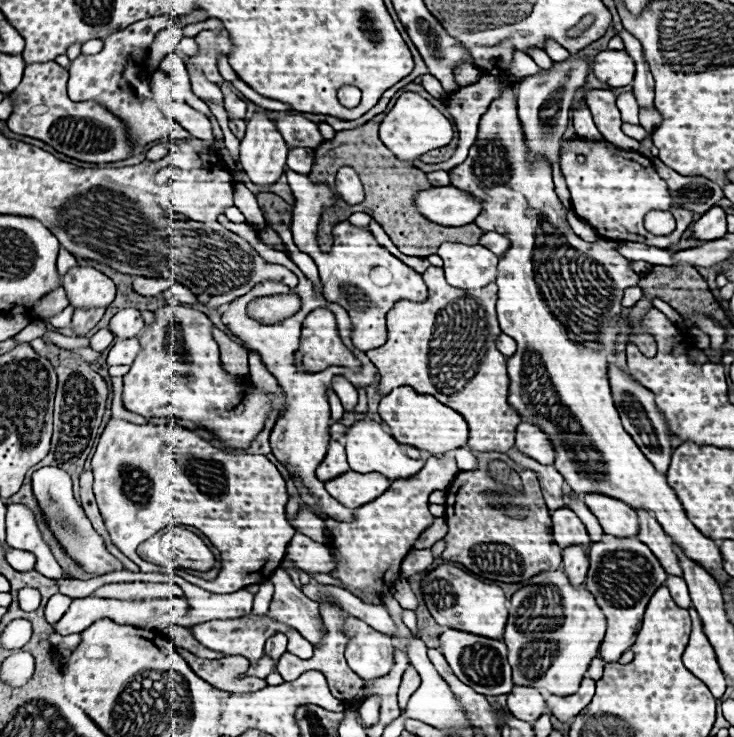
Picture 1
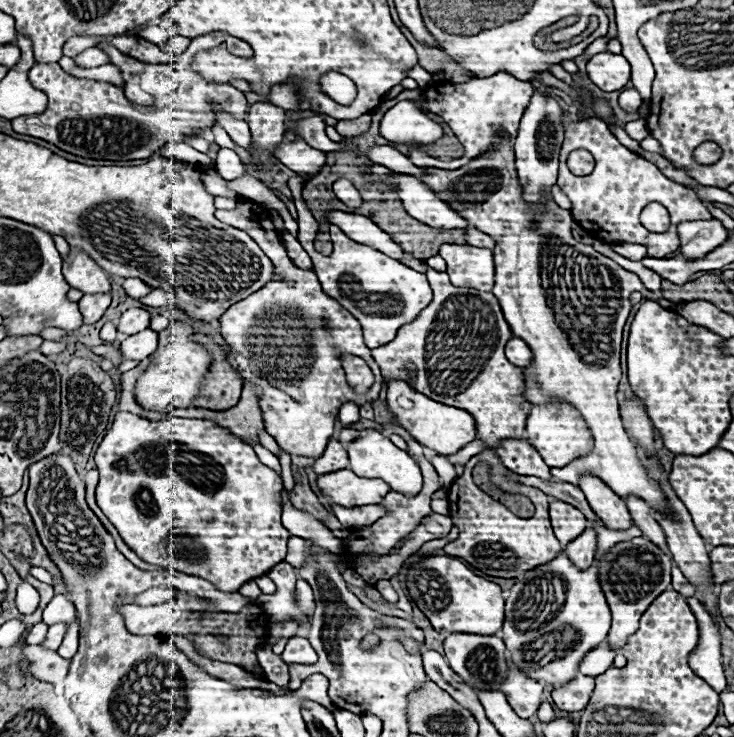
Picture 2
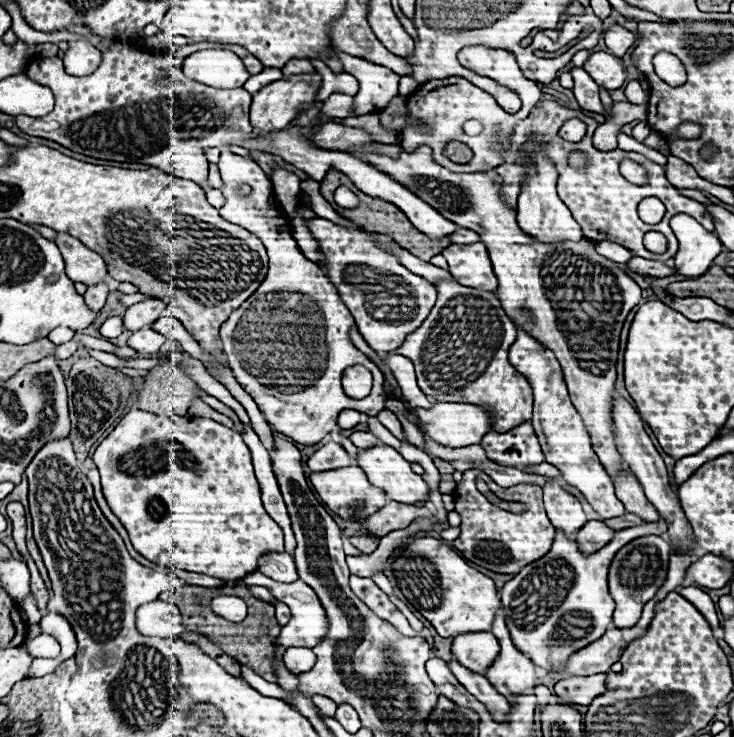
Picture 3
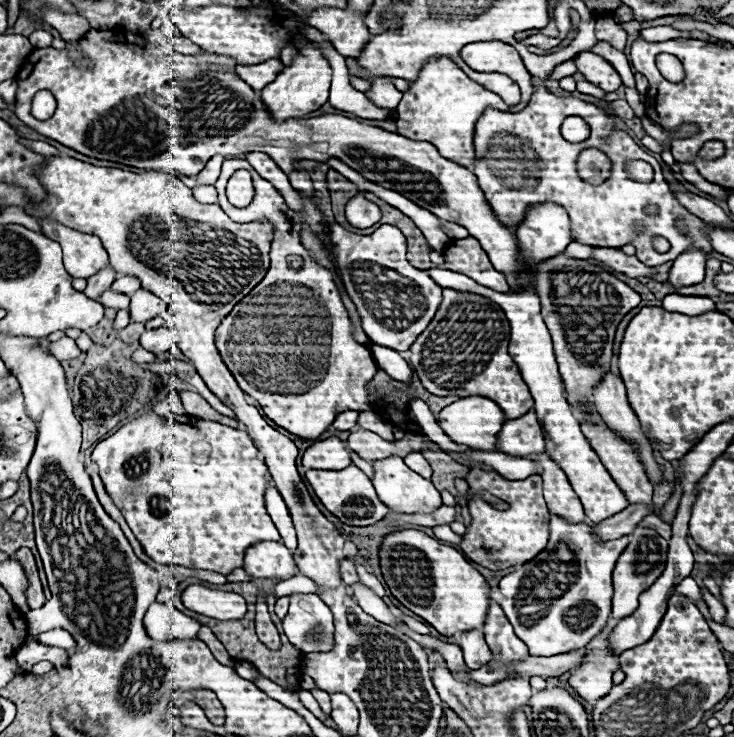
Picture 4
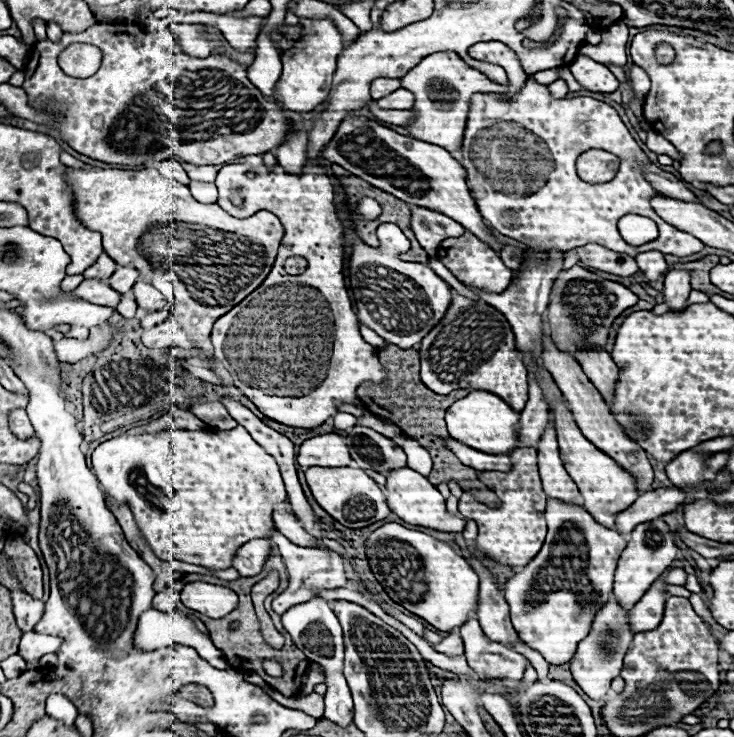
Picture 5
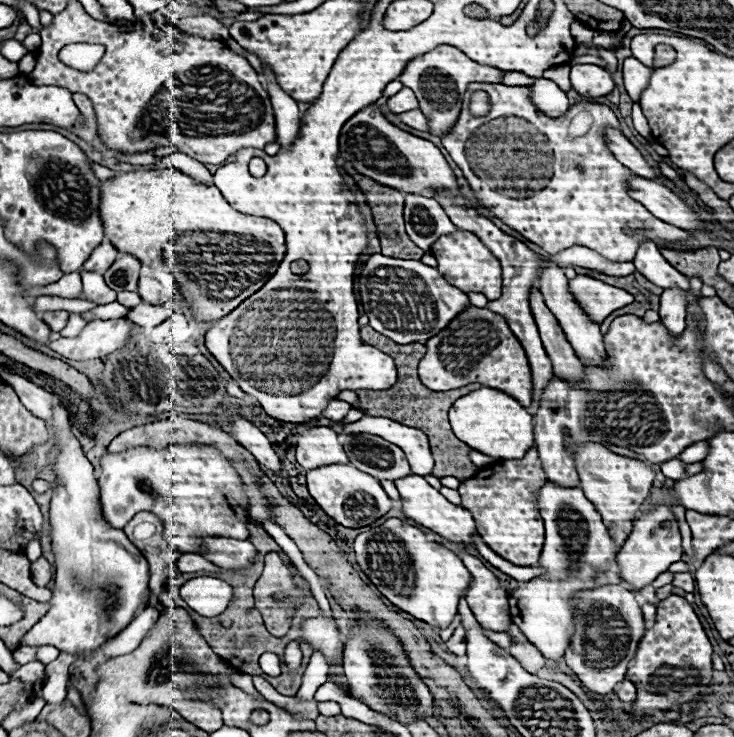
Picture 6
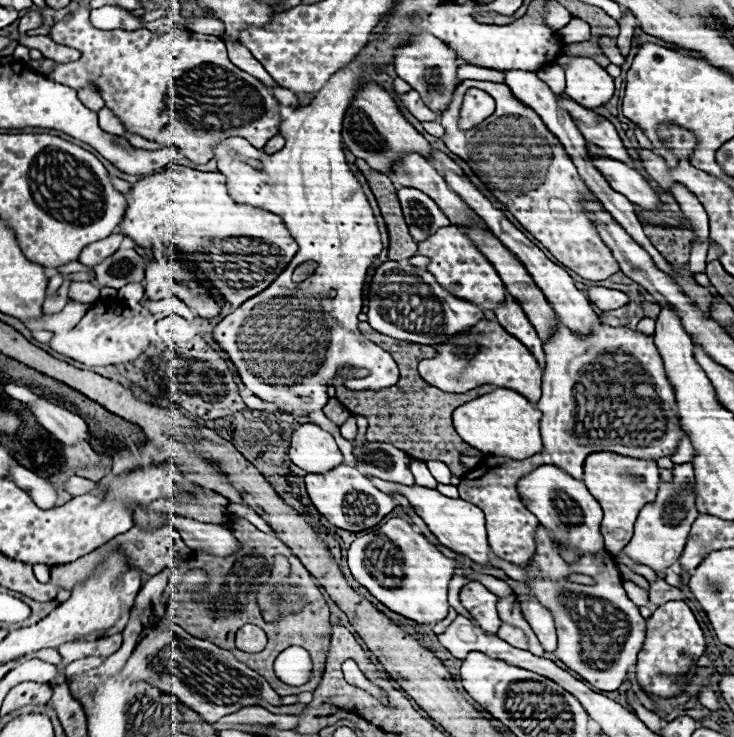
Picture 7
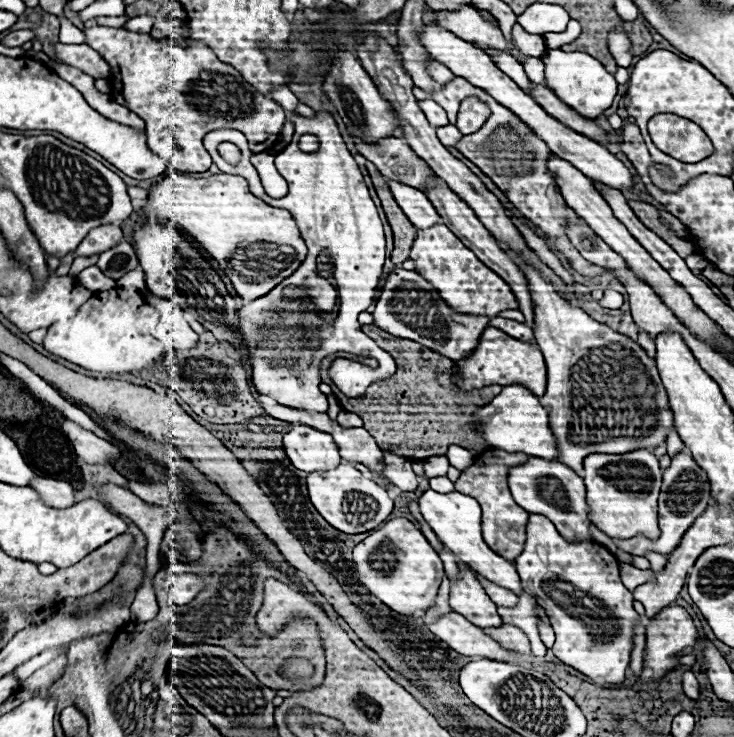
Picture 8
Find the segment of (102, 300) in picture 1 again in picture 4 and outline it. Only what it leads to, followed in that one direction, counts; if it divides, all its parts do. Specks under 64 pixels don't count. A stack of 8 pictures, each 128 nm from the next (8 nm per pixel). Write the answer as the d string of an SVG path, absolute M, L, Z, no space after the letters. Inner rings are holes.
M40 218L38 222L44 236L56 240L62 246L64 266L72 278L88 278L100 272L100 268L108 266L108 254L96 236L80 234L48 218Z

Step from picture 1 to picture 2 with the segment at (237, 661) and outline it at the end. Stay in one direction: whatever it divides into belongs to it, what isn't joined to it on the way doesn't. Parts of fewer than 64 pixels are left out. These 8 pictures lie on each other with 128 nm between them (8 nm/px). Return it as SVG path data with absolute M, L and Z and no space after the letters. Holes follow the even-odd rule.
M176 636L174 642L196 666L204 668L208 674L218 676L220 680L228 680L230 684L236 684L240 688L260 688L262 680L258 676L252 676L252 672L248 672L246 668L240 668L238 664L226 664L226 662L220 662L220 660L210 660L206 656L200 656L194 650L194 644L190 640L182 638L182 636Z

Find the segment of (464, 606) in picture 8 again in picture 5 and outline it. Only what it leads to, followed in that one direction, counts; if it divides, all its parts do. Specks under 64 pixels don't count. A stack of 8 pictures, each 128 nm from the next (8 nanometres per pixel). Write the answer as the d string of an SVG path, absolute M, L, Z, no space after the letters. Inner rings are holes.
M461 533L453 534L453 537L454 542L462 549L464 558L472 564L472 568L480 576L480 602L478 602L476 618L478 618L483 632L491 641L500 642L500 644L512 648L520 640L518 640L516 630L510 624L508 604L504 602L502 592L496 588L490 572L482 566L480 558L470 556L463 535Z

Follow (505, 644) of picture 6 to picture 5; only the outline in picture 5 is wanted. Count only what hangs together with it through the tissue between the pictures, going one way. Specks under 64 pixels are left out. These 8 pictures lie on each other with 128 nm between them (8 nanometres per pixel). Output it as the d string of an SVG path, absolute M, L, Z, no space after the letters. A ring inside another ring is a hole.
M522 642L515 644L514 650L530 660L532 666L537 671L539 681L547 676L550 664L544 660L540 653L532 650Z

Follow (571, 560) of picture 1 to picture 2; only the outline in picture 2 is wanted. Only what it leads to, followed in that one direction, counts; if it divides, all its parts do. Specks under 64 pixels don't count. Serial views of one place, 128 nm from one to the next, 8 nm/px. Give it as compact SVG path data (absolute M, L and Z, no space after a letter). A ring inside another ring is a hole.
M586 528L576 540L572 540L572 544L566 546L564 554L572 560L572 564L576 564L578 568L588 568L590 562L594 560L594 552L596 552L596 534L594 528Z

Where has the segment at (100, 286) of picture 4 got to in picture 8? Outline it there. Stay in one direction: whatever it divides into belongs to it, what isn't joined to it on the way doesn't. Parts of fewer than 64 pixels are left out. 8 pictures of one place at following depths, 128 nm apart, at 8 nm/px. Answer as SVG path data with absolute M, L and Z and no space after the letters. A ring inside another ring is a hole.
M100 226L100 228L94 228L86 238L84 242L76 248L76 256L96 256L96 254L102 254L110 248L114 248L118 242L122 240L122 230L120 226Z

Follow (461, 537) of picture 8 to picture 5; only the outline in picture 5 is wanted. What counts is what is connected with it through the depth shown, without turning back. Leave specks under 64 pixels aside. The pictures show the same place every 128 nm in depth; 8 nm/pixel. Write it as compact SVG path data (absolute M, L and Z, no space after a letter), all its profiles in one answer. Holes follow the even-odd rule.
M396 468L396 470L390 470L386 474L384 494L386 494L388 508L408 524L428 526L428 528L434 528L434 530L440 530L440 532L454 532L454 534L460 534L466 526L464 518L452 516L452 514L446 512L446 500L436 490L436 486L430 484L428 478L424 478L422 474L410 470L410 468Z

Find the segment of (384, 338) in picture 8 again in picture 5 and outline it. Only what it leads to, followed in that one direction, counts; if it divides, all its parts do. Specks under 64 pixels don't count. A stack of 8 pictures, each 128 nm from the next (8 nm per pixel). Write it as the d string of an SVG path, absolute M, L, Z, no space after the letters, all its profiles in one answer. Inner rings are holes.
M386 346L384 350L380 350L380 362L384 366L386 372L386 380L382 380L380 384L372 384L372 382L364 382L358 388L358 396L362 400L362 406L380 416L386 418L390 422L394 422L398 428L402 428L408 436L412 436L414 440L418 440L432 456L434 460L434 468L432 474L428 476L428 480L432 484L440 484L440 482L448 482L454 480L460 484L460 488L464 492L468 490L478 490L482 486L482 482L478 480L478 472L470 466L464 466L442 442L442 438L450 438L446 424L444 424L444 412L448 410L448 406L460 398L464 398L470 390L454 390L446 396L438 396L432 390L428 390L418 376L418 350L410 348L410 350L400 350L396 346Z

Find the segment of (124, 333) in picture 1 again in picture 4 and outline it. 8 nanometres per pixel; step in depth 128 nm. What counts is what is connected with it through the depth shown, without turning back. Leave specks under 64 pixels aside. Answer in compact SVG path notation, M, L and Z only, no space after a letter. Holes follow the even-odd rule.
M138 290L138 292L132 294L130 312L132 312L132 322L142 322L144 324L146 320L162 316L166 312L166 304L158 296L154 296L152 292Z

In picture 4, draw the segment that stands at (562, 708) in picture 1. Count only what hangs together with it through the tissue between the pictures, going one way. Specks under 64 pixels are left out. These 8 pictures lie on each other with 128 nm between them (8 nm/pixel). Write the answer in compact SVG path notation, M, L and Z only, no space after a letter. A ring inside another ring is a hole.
M610 618L604 632L600 632L586 648L588 656L584 658L584 664L578 670L572 670L572 676L568 684L576 690L580 698L594 704L602 696L606 696L612 688L612 674L618 668L618 658L608 652L608 634L618 622Z

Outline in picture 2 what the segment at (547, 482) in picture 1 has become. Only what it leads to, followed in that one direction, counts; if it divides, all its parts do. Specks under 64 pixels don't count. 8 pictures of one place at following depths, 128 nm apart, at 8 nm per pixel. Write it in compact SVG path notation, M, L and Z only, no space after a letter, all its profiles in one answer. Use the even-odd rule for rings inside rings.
M502 440L500 446L492 450L500 456L502 464L514 474L552 480L550 468L544 464L540 454L526 440Z

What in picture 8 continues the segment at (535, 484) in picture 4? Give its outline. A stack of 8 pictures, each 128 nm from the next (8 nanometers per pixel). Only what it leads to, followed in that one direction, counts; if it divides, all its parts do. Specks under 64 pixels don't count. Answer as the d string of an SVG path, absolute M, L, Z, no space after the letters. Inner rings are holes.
M490 448L486 450L482 456L476 458L474 466L470 466L468 470L462 472L462 476L456 480L456 492L464 492L472 498L476 498L482 506L482 534L486 544L500 554L502 558L506 558L508 562L514 562L516 556L520 556L520 552L524 550L524 540L526 540L526 524L528 524L528 512L524 508L520 508L510 494L508 488L508 470L514 468L516 464L524 464L528 462L530 456L516 452L504 452L504 450L496 450Z

